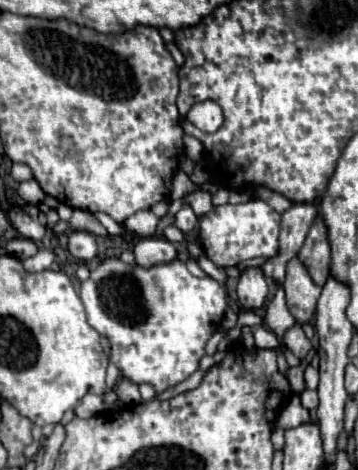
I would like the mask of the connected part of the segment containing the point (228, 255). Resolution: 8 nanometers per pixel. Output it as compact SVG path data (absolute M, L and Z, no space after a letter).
M252 199L240 205L218 205L200 219L200 239L208 259L218 267L234 267L240 261L254 257L274 257L278 253L280 213L276 213L266 201Z

